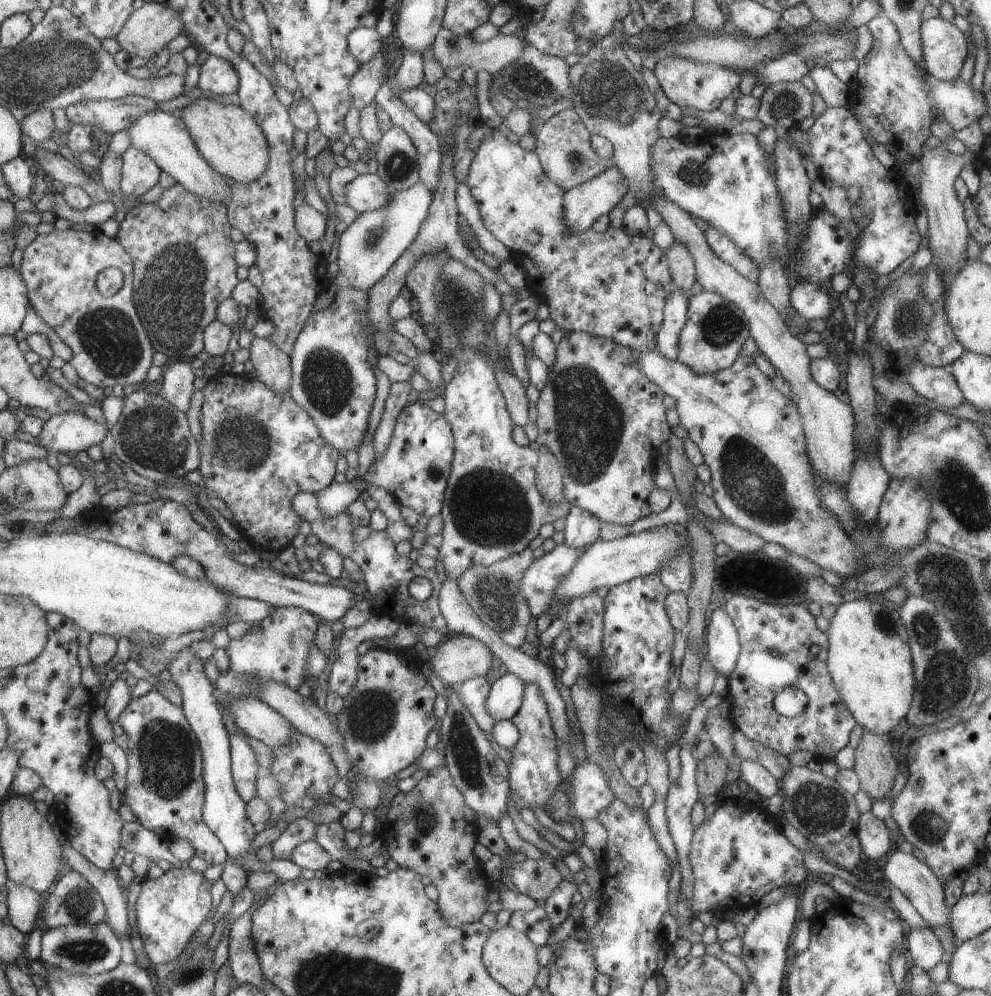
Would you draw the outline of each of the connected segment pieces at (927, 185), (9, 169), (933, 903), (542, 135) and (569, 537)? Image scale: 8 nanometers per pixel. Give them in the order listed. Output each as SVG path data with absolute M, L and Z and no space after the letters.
M945 146L935 147L928 150L924 154L921 154L920 161L922 162L922 170L919 175L919 198L923 201L925 207L925 213L927 214L928 221L928 248L933 254L933 264L939 268L941 276L943 277L943 284L946 285L946 294L948 294L948 288L954 279L958 276L958 273L968 264L968 238L970 238L970 232L966 225L966 216L964 215L963 202L960 202L959 196L955 191L955 180L959 177L960 171L966 165L972 165L974 157L971 155L957 155L950 153Z
M20 155L2 166L2 172L15 198L29 198L35 184L35 178L30 171L31 160L26 155Z
M892 850L887 856L888 862L884 866L882 880L892 883L916 908L918 914L925 920L929 927L951 926L951 907L946 904L944 895L944 884L934 874L934 871L926 864L920 862L912 854L905 854L899 850Z
M574 108L564 109L553 115L542 129L538 130L533 151L538 155L546 176L549 176L554 184L568 190L615 165L613 158L602 159L594 152L590 142L591 135Z
M571 505L570 512L565 516L564 544L572 548L586 548L600 539L602 521L585 508Z

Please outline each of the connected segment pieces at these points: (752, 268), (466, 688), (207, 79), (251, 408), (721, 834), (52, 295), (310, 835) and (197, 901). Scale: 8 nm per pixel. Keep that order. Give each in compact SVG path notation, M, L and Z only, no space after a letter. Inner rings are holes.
M710 227L705 235L708 246L718 258L727 262L733 269L736 269L736 272L739 272L744 278L748 278L750 282L757 282L759 279L759 266L743 252L740 252L728 236L714 227Z
M484 677L468 679L461 683L454 683L448 686L450 690L457 692L464 704L474 715L478 726L490 734L493 731L496 719L487 709L487 698L491 689L490 684Z
M210 55L201 66L197 86L210 96L234 94L238 92L239 78L227 60Z
M220 372L208 379L203 389L201 428L203 440L199 444L201 463L197 470L203 476L208 495L222 498L232 513L231 523L241 535L240 541L248 541L254 549L280 553L292 545L292 539L303 521L292 507L292 499L298 492L320 492L330 486L336 476L338 452L320 434L310 418L290 393L276 394L257 378Z
M743 801L719 802L717 808L708 820L695 828L691 844L690 860L693 868L694 892L693 909L695 917L710 909L740 912L756 906L759 900L771 890L787 885L800 885L810 878L810 872L804 865L804 855L782 833L782 823L770 815L761 803Z
M71 227L67 230L54 229L51 233L47 235L38 235L34 242L31 242L24 250L23 259L21 260L20 270L22 278L27 286L27 297L31 307L43 318L43 321L54 329L54 332L60 336L60 338L70 347L73 352L72 359L69 363L74 366L79 374L82 381L86 383L92 383L94 386L102 387L103 389L108 386L108 388L113 388L121 384L125 386L127 384L132 384L136 386L143 386L146 384L145 378L148 369L153 364L153 354L155 353L154 347L149 339L149 334L145 331L144 325L142 324L140 315L136 310L136 305L133 301L134 294L134 279L133 279L133 260L130 254L126 252L126 249L117 240L117 237L109 237L104 234L100 228L94 228L91 232L86 232L86 230L73 230ZM108 267L118 267L125 274L124 286L111 297L105 297L100 294L97 289L97 276L99 272L102 272Z
M302 817L289 823L284 832L271 844L273 858L278 860L292 860L292 853L304 841L315 838L316 825L310 818Z
M190 867L171 868L158 878L146 878L136 901L136 926L148 958L162 966L179 958L194 933L213 912L209 881L201 872Z

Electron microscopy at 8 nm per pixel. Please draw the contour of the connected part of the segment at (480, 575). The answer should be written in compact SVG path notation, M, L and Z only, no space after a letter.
M526 547L517 555L500 559L488 566L472 565L457 578L458 586L476 616L486 623L486 626L498 632L502 640L511 647L527 647L530 640L527 626L533 616L529 602L522 596L520 585L533 560L532 550Z

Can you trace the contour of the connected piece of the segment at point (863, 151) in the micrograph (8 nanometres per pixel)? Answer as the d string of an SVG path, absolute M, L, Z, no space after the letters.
M850 106L828 107L807 132L795 127L790 130L790 136L804 159L808 154L812 155L821 178L832 180L844 189L860 186L858 204L863 208L869 224L858 236L854 266L873 268L878 278L896 270L904 260L912 259L919 248L921 236L915 217L918 206L912 192L908 192L899 167L886 168L876 159L854 117L855 112Z

